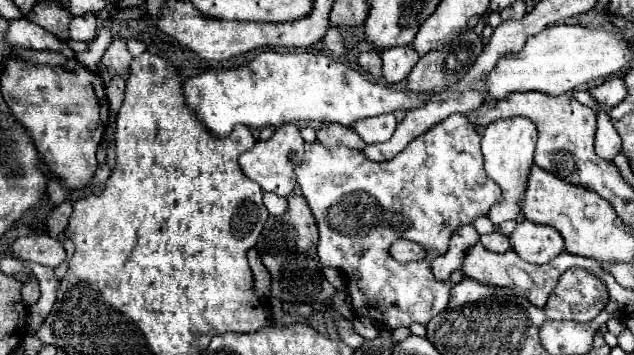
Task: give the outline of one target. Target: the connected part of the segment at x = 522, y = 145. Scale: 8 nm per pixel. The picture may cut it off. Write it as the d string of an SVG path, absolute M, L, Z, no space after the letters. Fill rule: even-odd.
M512 117L512 119L498 119L494 123L490 123L484 129L482 135L482 155L484 155L484 169L488 173L490 179L494 179L500 189L502 189L502 201L498 205L494 205L488 213L490 221L498 227L502 221L508 219L516 219L520 215L520 207L518 203L524 197L524 185L528 179L528 171L532 167L532 157L534 157L534 147L536 147L536 139L538 139L538 131L536 125L532 125L532 121L528 121L526 117Z

